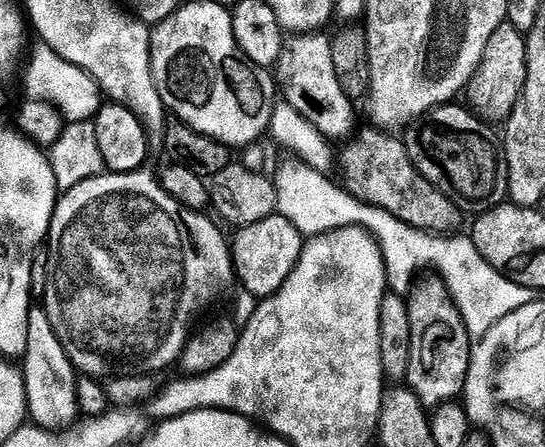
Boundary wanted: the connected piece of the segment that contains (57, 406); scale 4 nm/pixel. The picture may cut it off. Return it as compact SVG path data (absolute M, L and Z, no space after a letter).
M44 311L36 312L29 312L28 315L28 350L22 358L28 413L39 428L59 431L71 426L78 417L76 402L78 372L72 365L47 314Z

